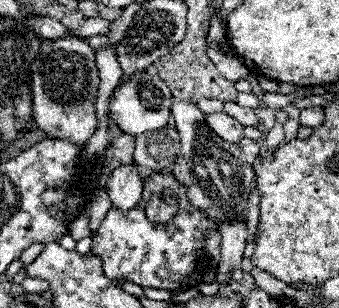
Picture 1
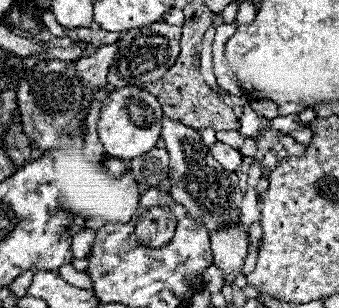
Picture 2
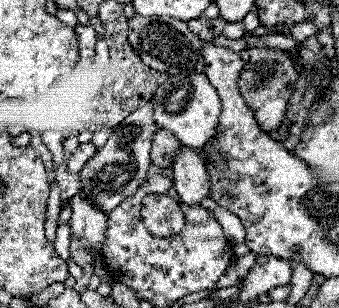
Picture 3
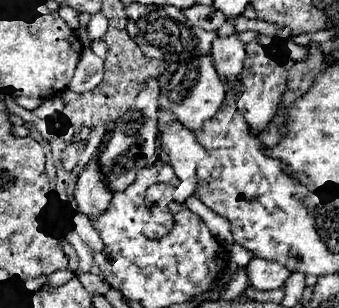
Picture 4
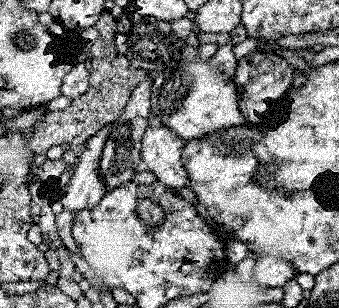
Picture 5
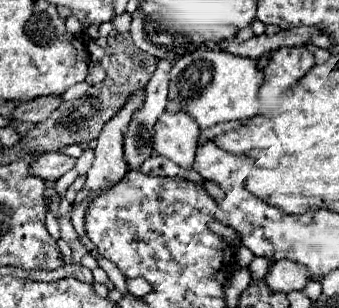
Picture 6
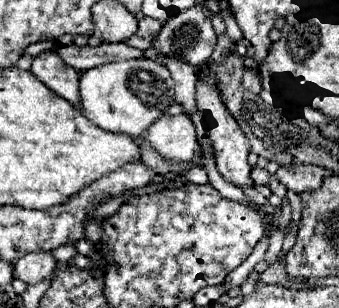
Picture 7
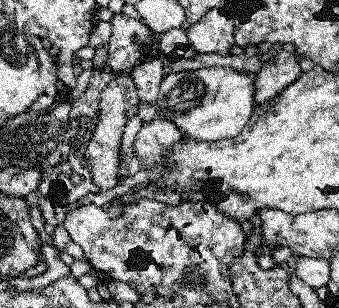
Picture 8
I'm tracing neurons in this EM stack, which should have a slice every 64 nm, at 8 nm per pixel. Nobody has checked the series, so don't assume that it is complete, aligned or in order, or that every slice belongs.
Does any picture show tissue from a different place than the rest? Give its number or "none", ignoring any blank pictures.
none

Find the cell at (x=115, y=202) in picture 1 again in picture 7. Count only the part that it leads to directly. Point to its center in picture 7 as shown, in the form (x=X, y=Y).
(x=174, y=137)

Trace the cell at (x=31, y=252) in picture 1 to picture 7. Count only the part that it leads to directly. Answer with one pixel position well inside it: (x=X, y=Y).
(x=31, y=298)

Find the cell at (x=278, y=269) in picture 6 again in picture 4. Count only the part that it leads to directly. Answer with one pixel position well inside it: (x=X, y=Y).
(x=266, y=276)

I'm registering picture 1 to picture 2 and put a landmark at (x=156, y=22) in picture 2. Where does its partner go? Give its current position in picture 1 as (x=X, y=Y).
(x=163, y=0)

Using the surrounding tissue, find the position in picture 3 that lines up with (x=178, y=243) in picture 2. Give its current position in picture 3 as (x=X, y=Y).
(x=141, y=234)

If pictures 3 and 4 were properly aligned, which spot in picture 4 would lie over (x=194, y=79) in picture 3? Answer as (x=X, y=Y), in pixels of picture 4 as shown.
(x=195, y=67)

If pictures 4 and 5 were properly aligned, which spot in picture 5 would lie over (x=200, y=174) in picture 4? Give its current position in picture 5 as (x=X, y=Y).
(x=198, y=171)

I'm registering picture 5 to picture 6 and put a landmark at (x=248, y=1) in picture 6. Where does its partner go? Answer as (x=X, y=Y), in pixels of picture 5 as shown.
(x=232, y=11)

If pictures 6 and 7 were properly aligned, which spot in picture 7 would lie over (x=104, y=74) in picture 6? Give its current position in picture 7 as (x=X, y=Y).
(x=240, y=83)

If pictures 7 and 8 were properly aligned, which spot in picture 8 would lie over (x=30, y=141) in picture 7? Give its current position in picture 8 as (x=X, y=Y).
(x=303, y=143)

